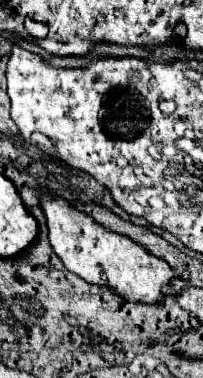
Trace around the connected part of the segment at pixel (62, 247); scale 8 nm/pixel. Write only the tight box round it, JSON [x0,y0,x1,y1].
[39,191,173,303]

